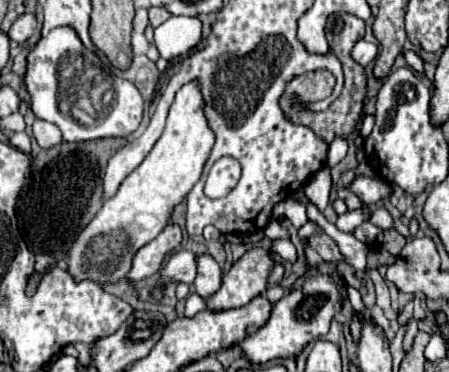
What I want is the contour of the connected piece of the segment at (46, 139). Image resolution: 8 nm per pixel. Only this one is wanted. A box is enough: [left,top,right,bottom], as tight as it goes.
[34,119,62,149]

